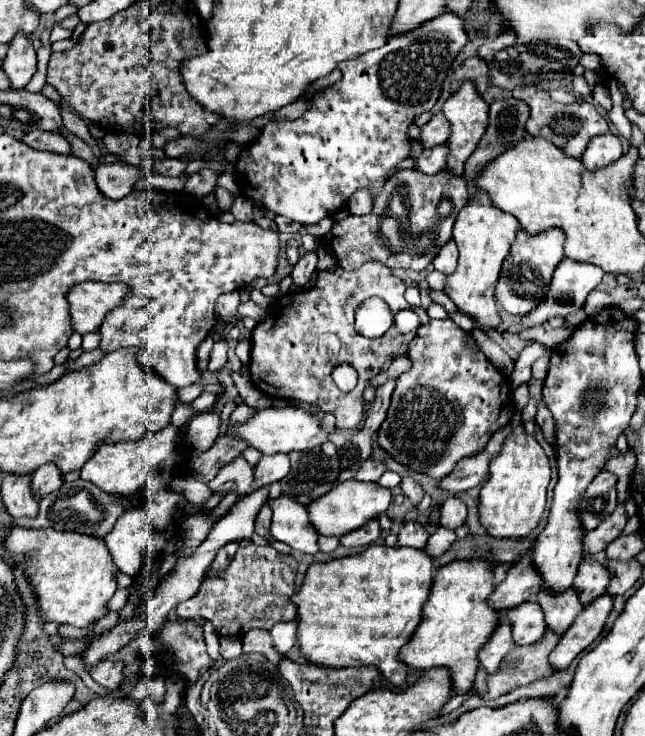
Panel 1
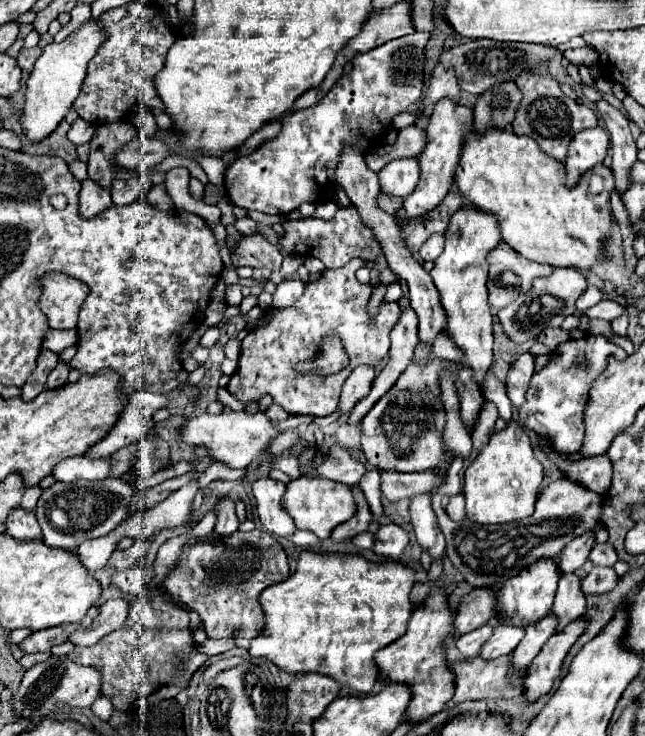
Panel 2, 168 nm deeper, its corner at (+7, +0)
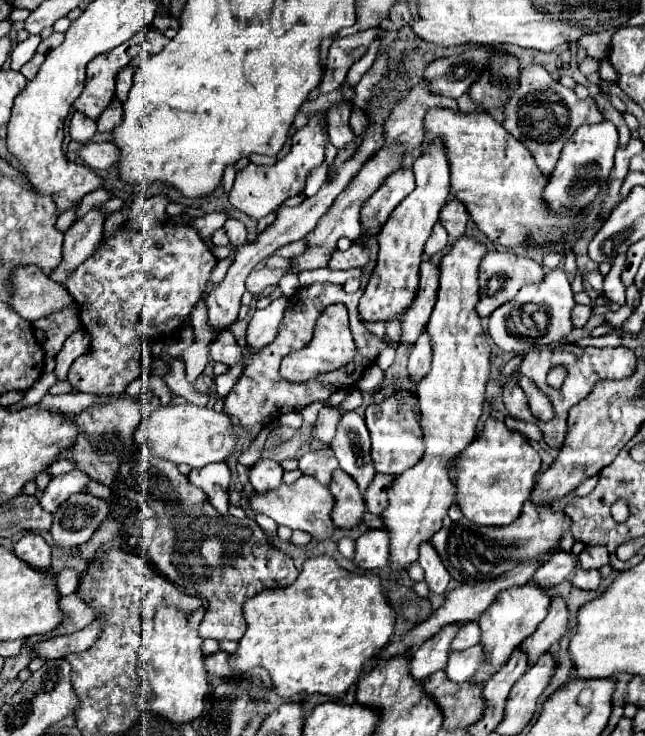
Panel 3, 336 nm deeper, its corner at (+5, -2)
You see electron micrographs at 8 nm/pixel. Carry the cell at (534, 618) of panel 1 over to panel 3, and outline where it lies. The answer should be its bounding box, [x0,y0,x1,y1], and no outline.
[444,646,484,682]

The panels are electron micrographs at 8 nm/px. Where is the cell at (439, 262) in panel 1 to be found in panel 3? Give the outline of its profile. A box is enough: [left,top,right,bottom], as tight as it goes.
[424,222,448,256]

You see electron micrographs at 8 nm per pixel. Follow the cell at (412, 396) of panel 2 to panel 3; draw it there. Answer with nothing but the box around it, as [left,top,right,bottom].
[366,392,424,474]

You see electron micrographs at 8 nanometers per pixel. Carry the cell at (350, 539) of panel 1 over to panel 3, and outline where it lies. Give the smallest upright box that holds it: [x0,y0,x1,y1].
[328,468,366,528]

